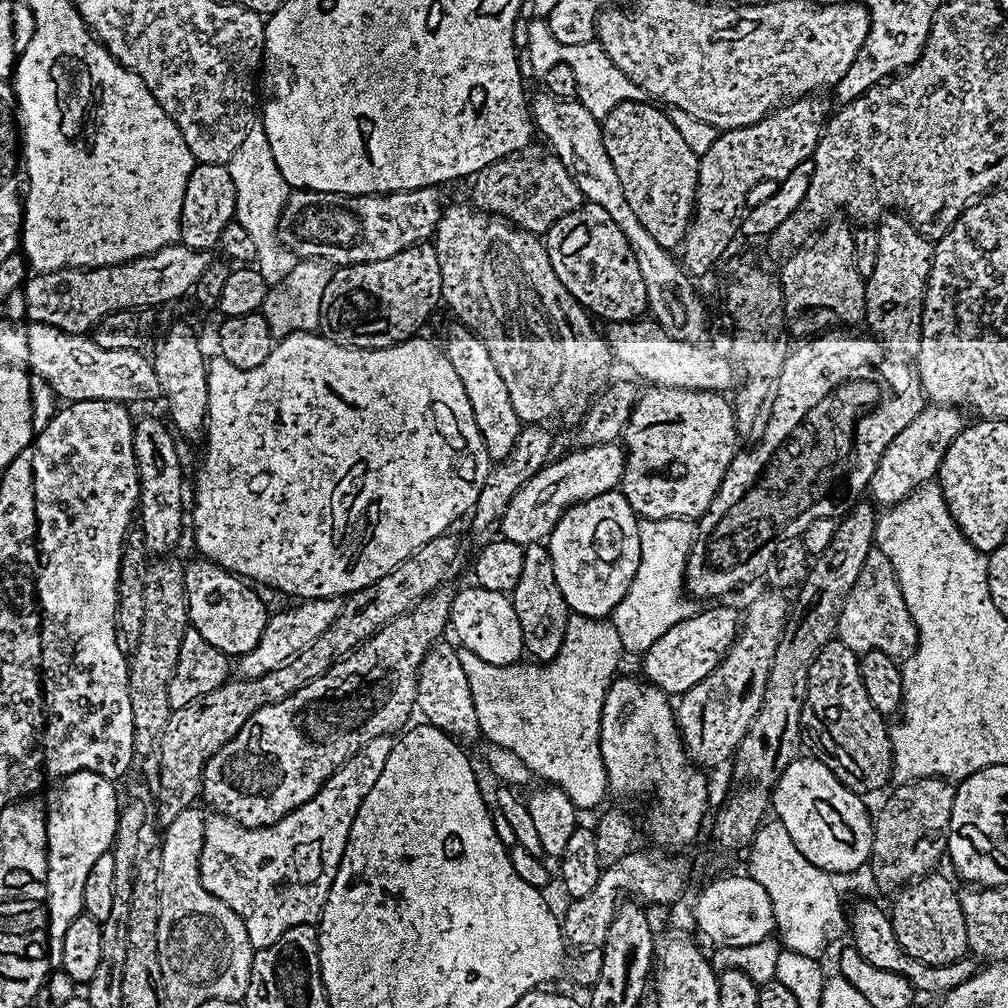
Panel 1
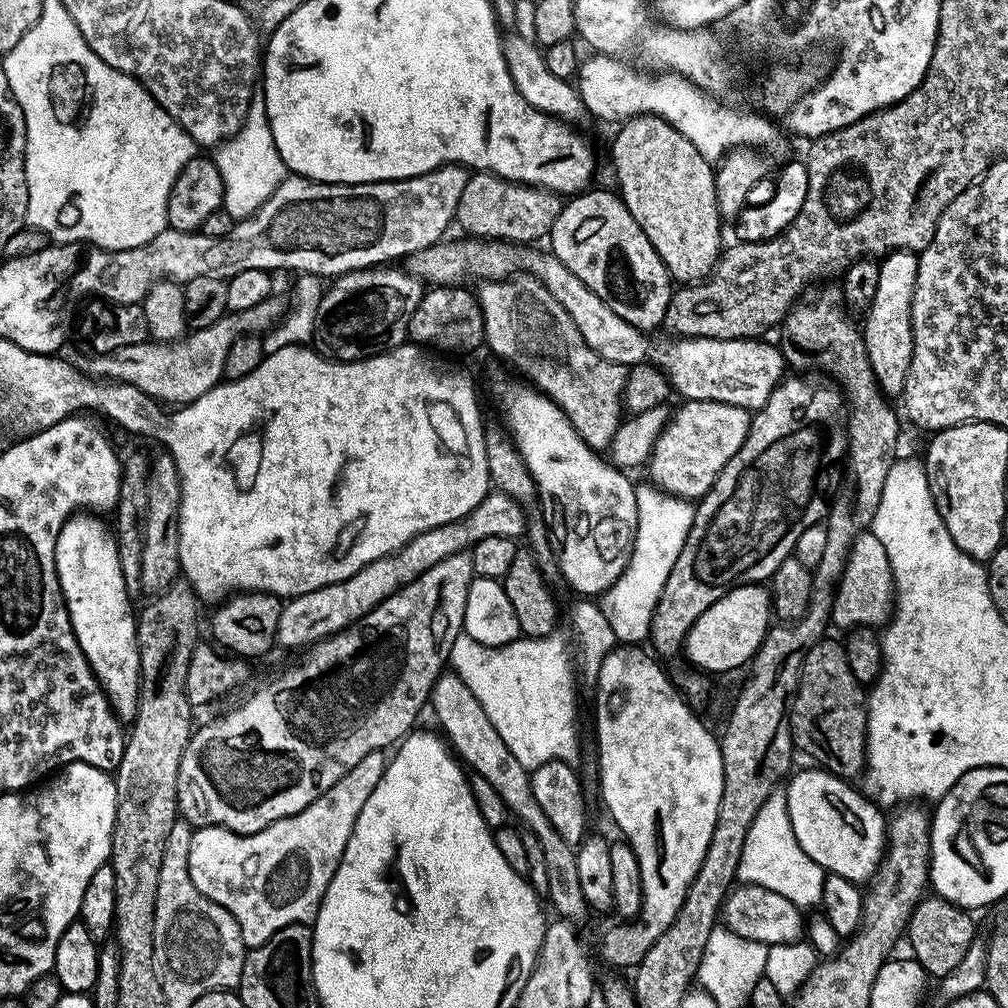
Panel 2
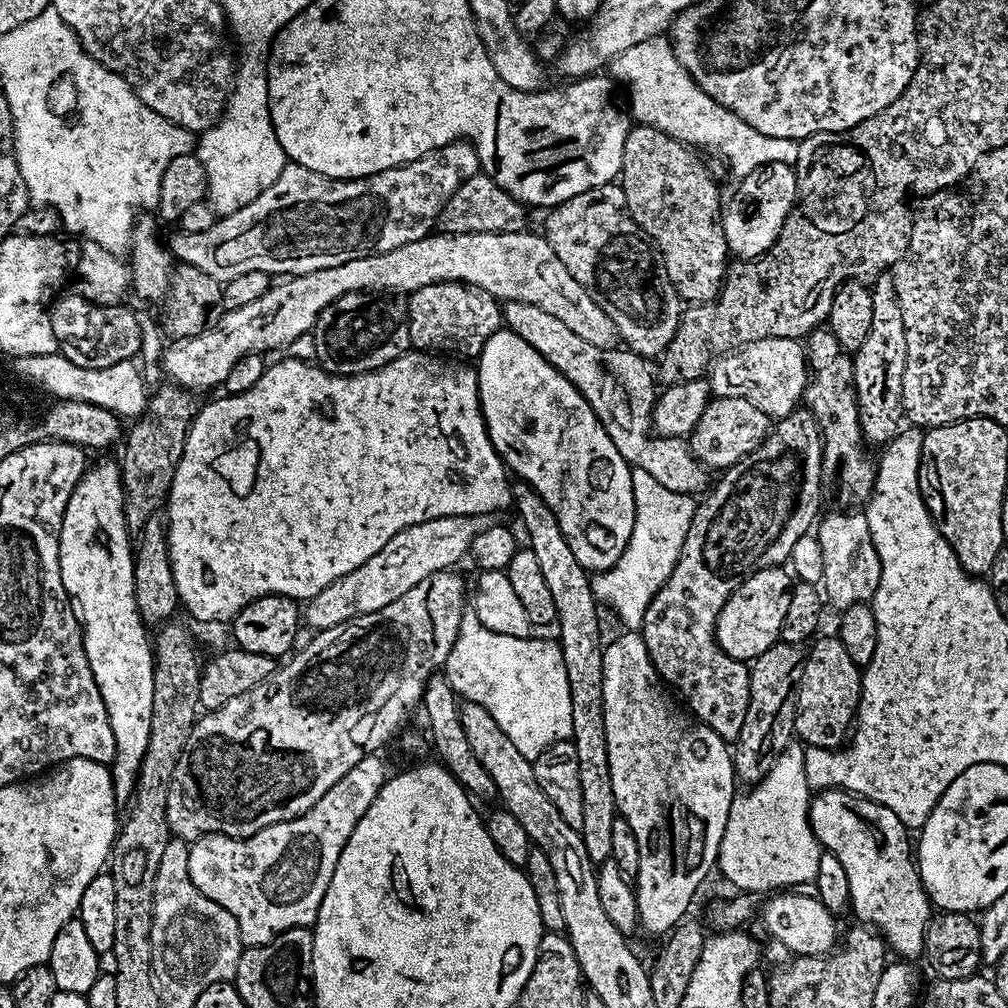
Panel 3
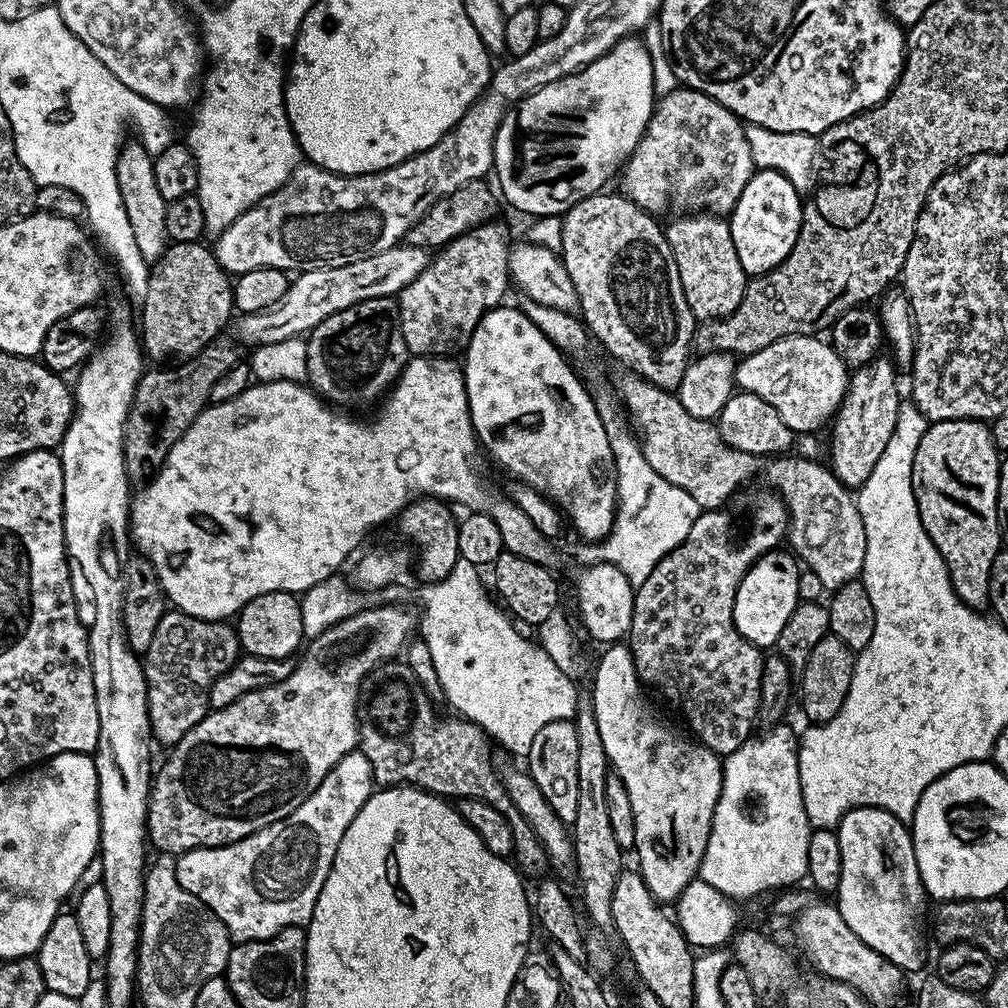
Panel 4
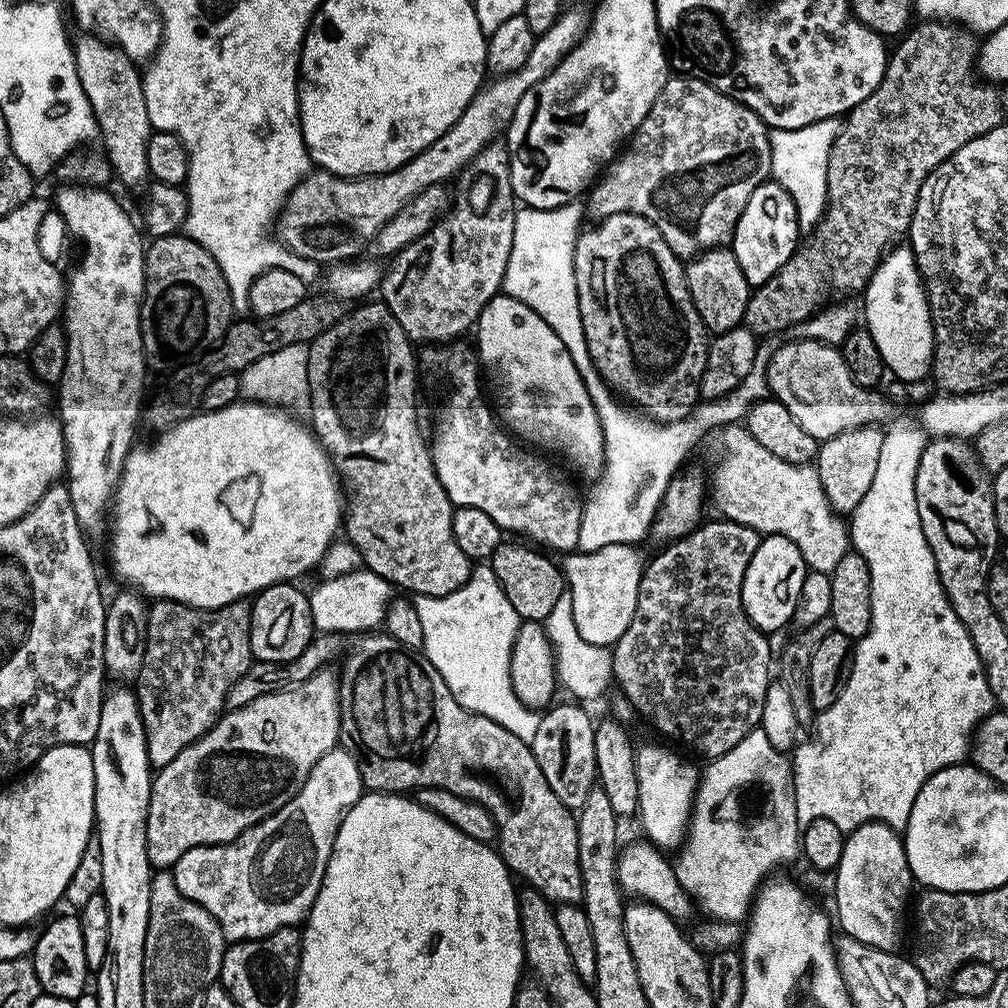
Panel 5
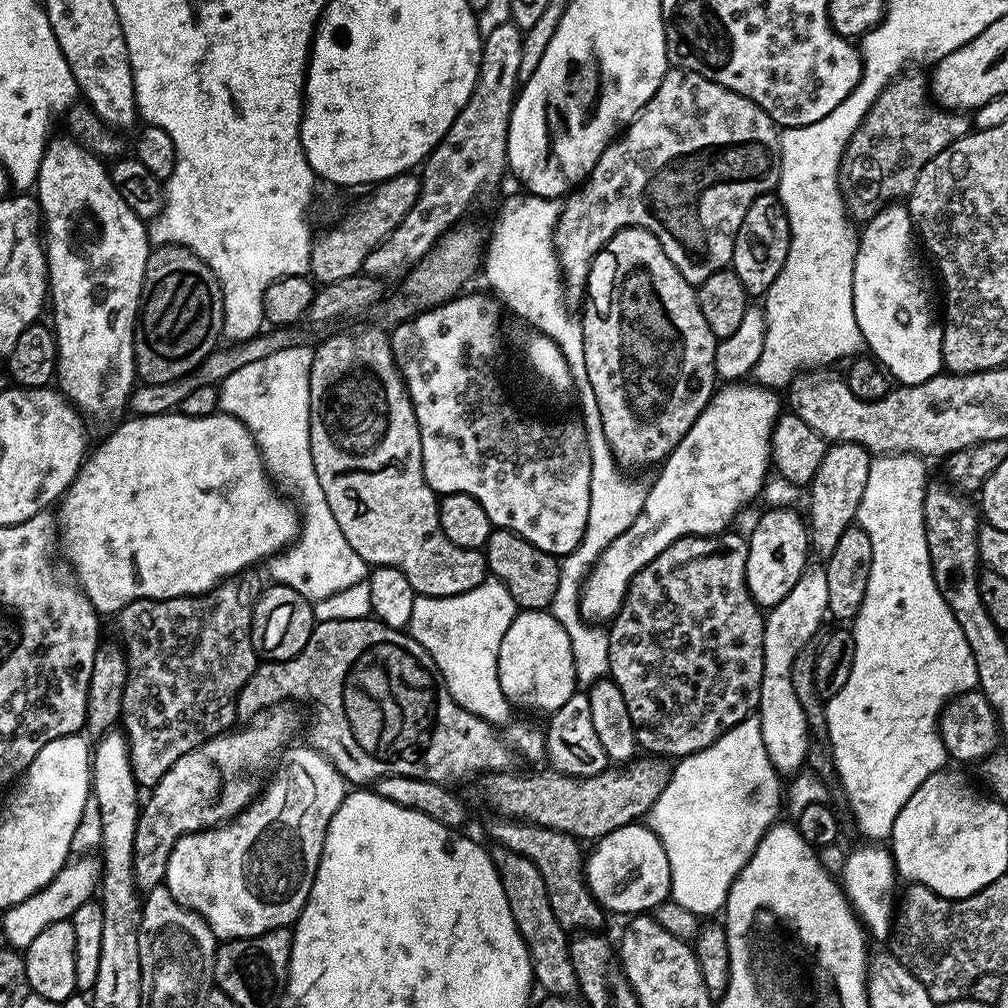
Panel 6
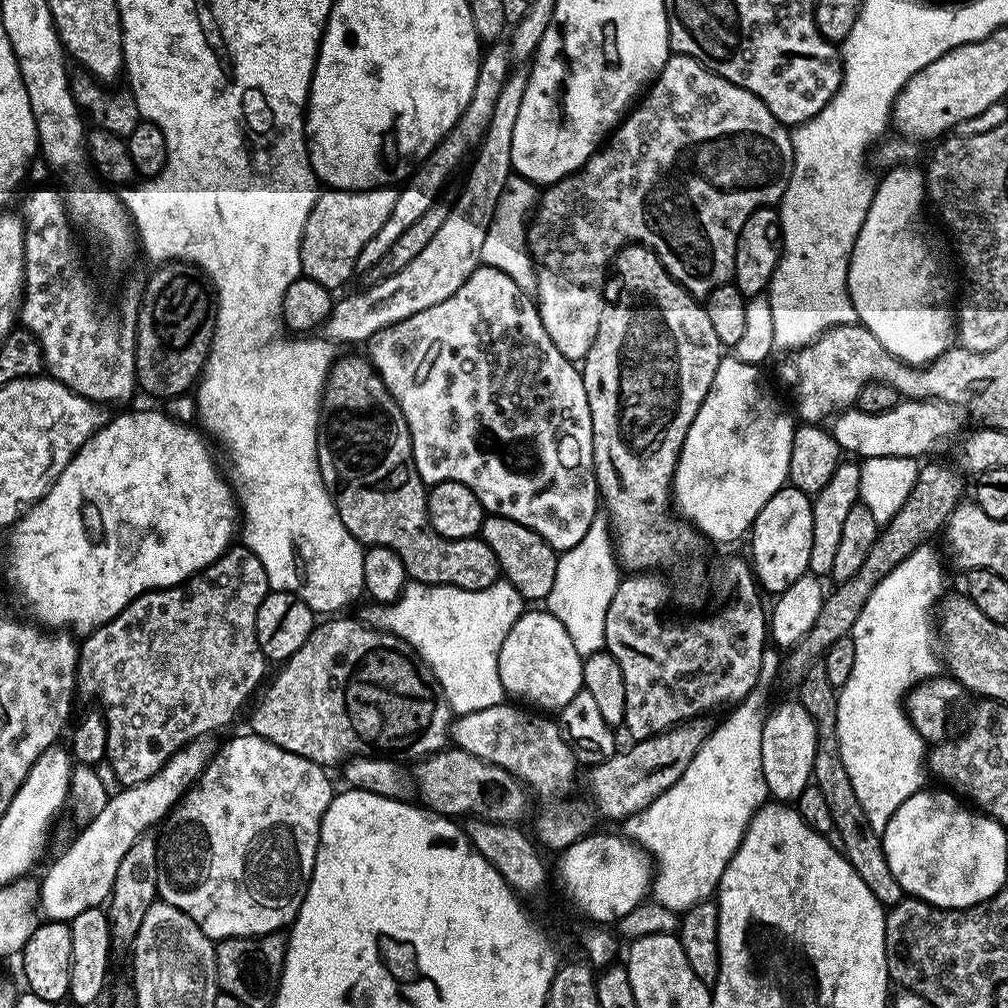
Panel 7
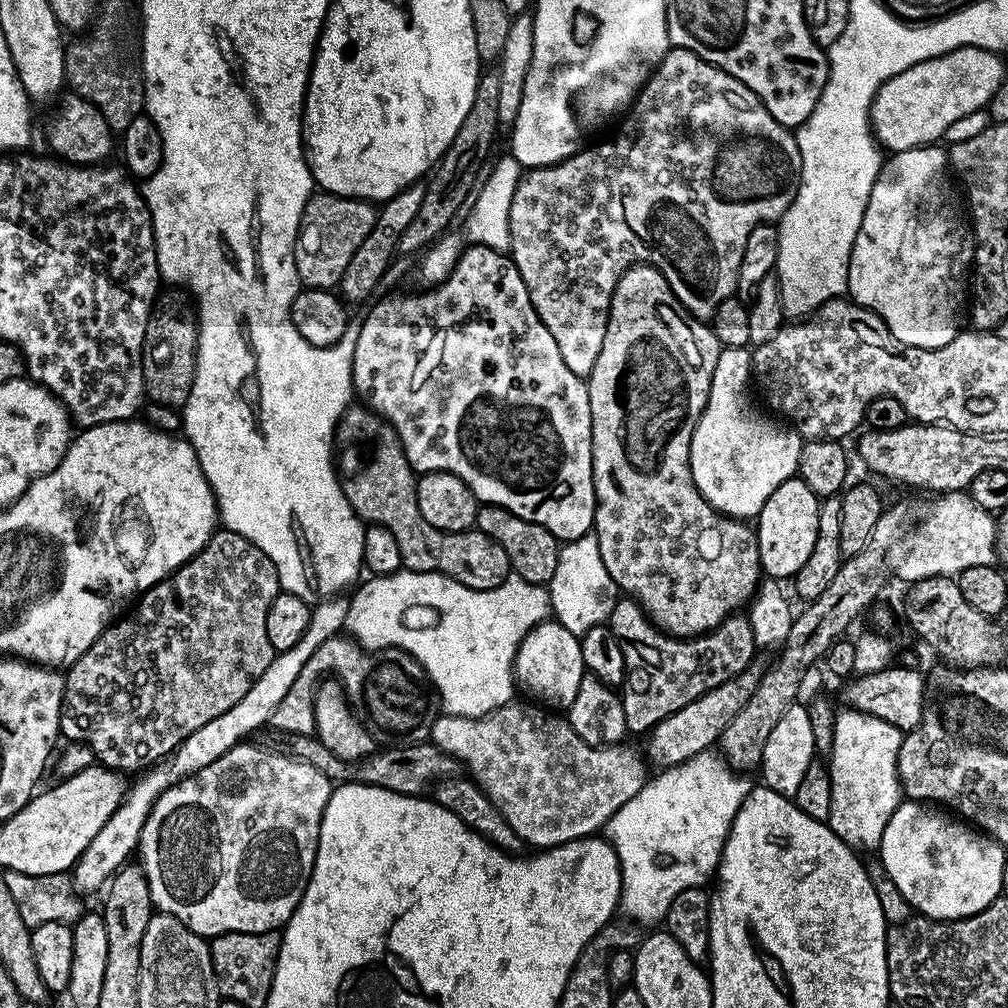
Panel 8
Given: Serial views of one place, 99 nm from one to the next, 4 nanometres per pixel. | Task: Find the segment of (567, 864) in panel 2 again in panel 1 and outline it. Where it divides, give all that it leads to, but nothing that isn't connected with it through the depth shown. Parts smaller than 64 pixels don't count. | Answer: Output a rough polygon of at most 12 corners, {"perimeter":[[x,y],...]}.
{"perimeter":[[433,644],[416,674],[415,707],[461,741],[480,727],[457,649]]}

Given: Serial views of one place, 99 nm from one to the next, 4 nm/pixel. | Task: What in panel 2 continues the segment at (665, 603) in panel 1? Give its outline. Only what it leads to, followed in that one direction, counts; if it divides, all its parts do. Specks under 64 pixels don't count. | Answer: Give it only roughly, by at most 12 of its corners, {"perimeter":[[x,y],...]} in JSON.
{"perimeter":[[636,484],[624,573],[598,603],[621,645],[643,645],[690,534],[693,501]]}

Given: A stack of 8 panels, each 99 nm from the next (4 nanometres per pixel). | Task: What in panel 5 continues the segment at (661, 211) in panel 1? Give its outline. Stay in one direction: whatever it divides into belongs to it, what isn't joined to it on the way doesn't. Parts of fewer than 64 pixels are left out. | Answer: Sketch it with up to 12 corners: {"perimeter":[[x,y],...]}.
{"perimeter":[[727,247],[687,265],[709,333],[744,324],[750,285]]}

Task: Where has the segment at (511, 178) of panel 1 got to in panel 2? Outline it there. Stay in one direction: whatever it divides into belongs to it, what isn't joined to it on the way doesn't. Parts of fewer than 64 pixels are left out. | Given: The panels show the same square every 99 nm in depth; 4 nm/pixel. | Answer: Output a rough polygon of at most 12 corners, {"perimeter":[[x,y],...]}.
{"perimeter":[[473,171],[455,227],[528,246],[551,233],[561,193]]}

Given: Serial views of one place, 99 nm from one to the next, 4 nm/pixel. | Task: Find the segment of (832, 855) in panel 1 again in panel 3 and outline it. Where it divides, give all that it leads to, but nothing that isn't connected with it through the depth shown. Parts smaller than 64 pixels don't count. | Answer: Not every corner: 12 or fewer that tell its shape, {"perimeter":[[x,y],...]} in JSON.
{"perimeter":[[843,790],[808,823],[850,882],[850,912],[921,955],[934,905],[909,829]]}

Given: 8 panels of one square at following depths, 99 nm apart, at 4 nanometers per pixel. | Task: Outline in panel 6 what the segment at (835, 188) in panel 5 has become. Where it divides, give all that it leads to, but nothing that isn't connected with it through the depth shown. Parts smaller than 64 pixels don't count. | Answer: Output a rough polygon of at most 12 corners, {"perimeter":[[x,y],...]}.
{"perimeter":[[897,76],[842,154],[853,221],[907,197],[970,131],[929,81]]}

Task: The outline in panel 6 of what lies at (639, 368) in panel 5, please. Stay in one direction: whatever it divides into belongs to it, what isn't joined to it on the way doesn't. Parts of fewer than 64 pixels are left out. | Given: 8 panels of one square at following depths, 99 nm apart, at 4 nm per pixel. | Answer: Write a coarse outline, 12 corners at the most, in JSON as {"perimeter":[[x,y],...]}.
{"perimeter":[[650,230],[593,258],[606,442],[659,465],[718,387],[696,288]]}

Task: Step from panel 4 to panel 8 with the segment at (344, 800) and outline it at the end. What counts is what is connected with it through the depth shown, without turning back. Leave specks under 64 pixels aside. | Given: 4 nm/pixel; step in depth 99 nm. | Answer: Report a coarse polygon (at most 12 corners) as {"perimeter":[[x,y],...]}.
{"perimeter":[[241,742],[170,785],[138,863],[199,936],[283,929],[333,781]]}

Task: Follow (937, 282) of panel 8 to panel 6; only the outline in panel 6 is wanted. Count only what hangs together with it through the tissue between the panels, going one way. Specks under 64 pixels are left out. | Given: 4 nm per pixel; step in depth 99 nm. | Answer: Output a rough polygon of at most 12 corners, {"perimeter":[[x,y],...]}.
{"perimeter":[[912,215],[858,236],[854,318],[893,381],[944,368],[944,329]]}

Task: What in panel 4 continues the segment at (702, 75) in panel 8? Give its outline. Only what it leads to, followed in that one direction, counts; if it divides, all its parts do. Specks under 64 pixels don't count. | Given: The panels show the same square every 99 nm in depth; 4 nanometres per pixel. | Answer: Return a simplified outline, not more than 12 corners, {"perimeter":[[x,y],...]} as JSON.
{"perimeter":[[697,88],[659,97],[624,161],[649,214],[724,218],[755,171],[740,117]]}

